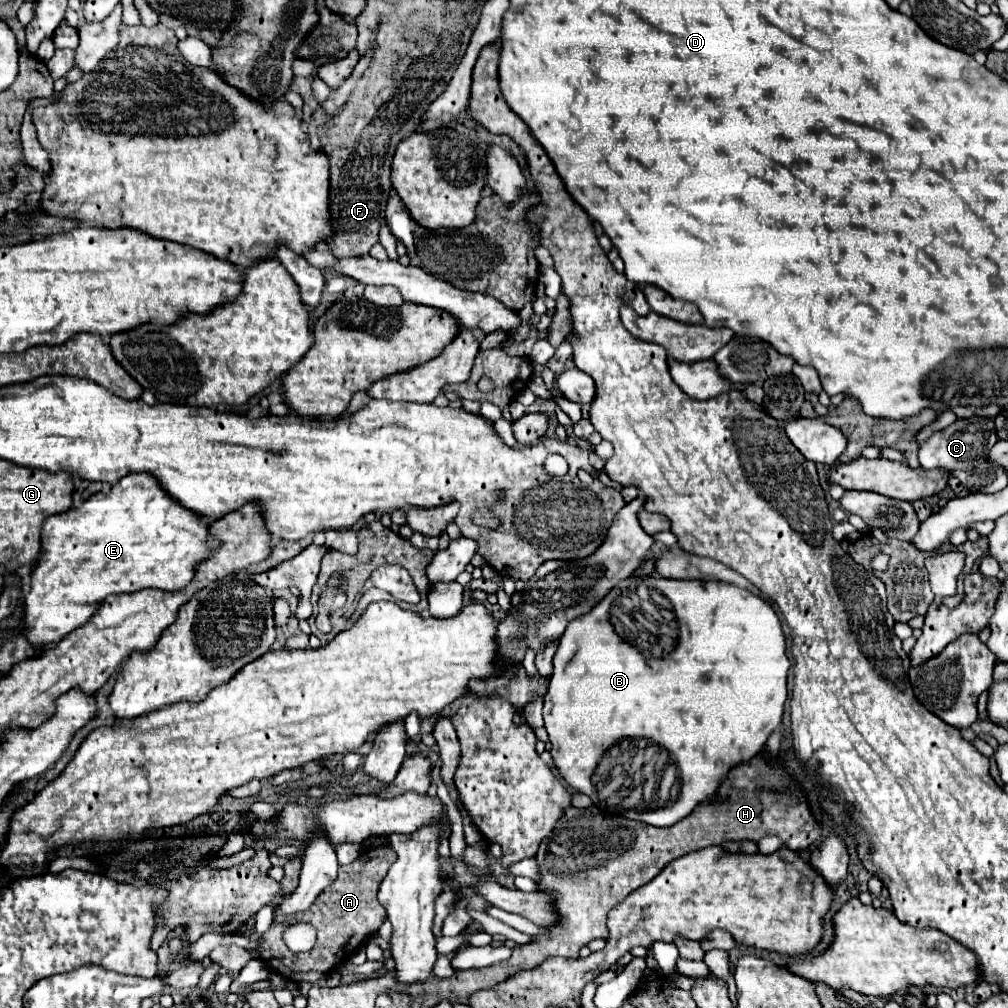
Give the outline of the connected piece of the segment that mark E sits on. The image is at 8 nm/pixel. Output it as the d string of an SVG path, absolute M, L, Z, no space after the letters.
M128 474L108 490L92 494L80 508L70 508L44 522L42 550L32 570L30 592L24 596L20 632L34 648L44 648L58 642L58 638L64 638L74 626L82 626L110 594L132 594L144 588L166 592L180 590L192 580L198 562L206 560L216 546L218 542L210 538L208 526L200 524L196 514L190 514L190 510L178 506L178 502L166 498L166 494L158 490L154 478L148 474Z

